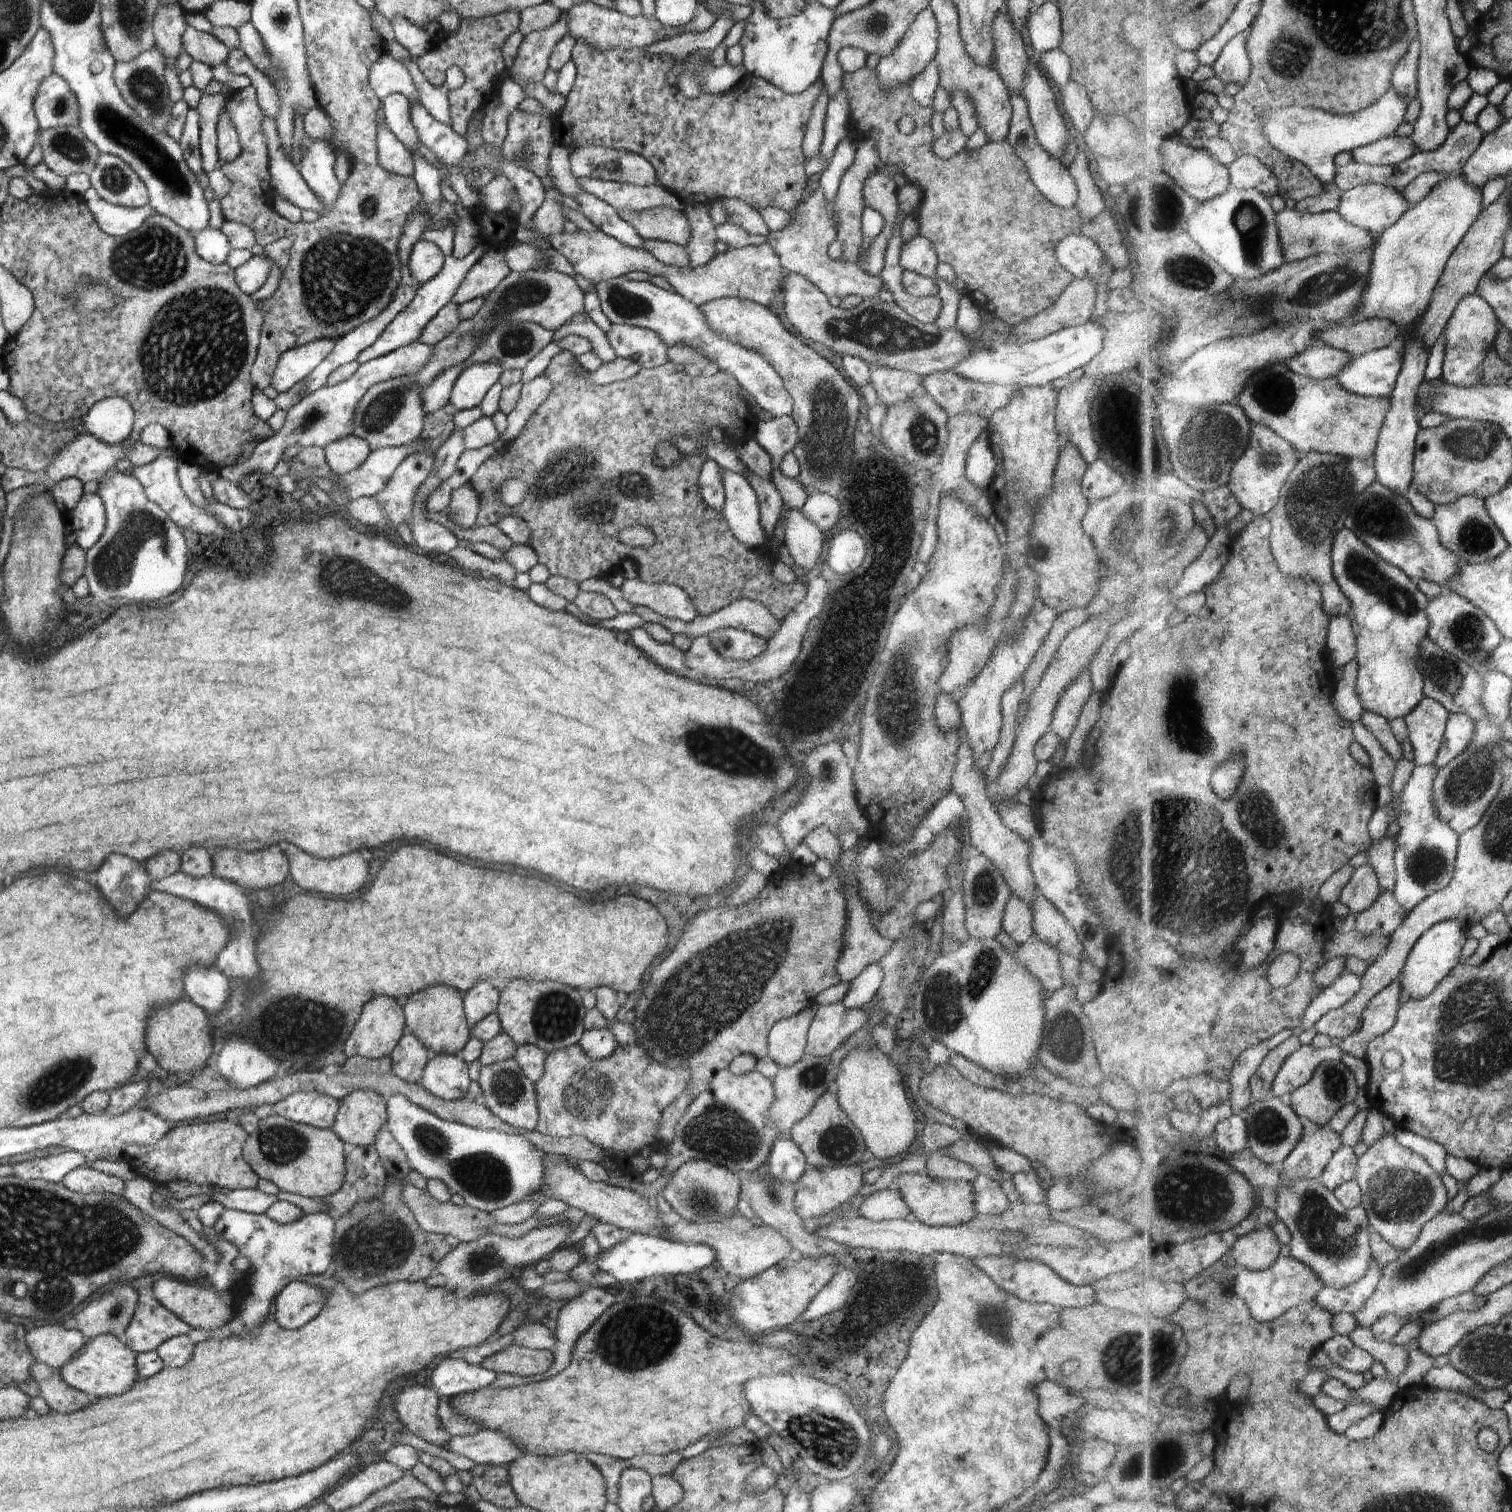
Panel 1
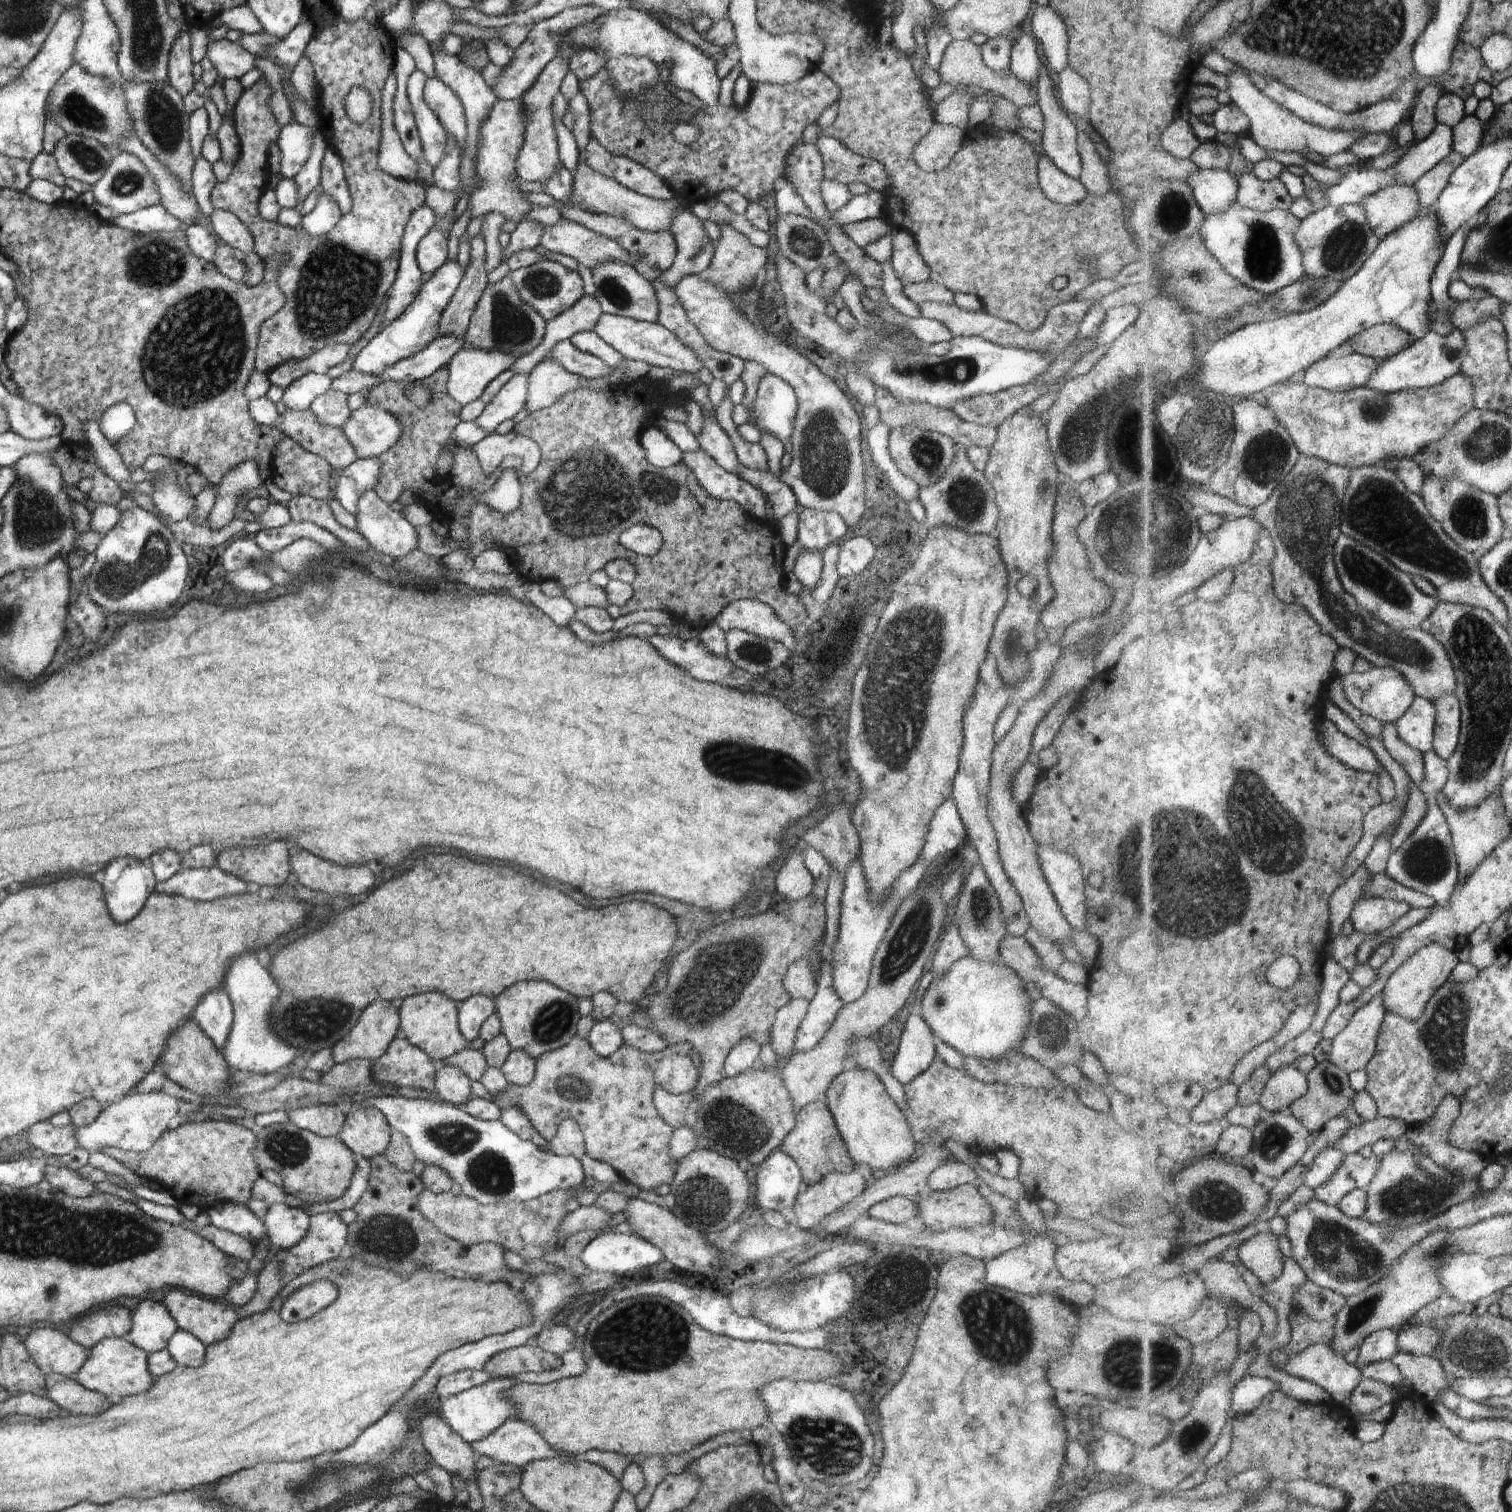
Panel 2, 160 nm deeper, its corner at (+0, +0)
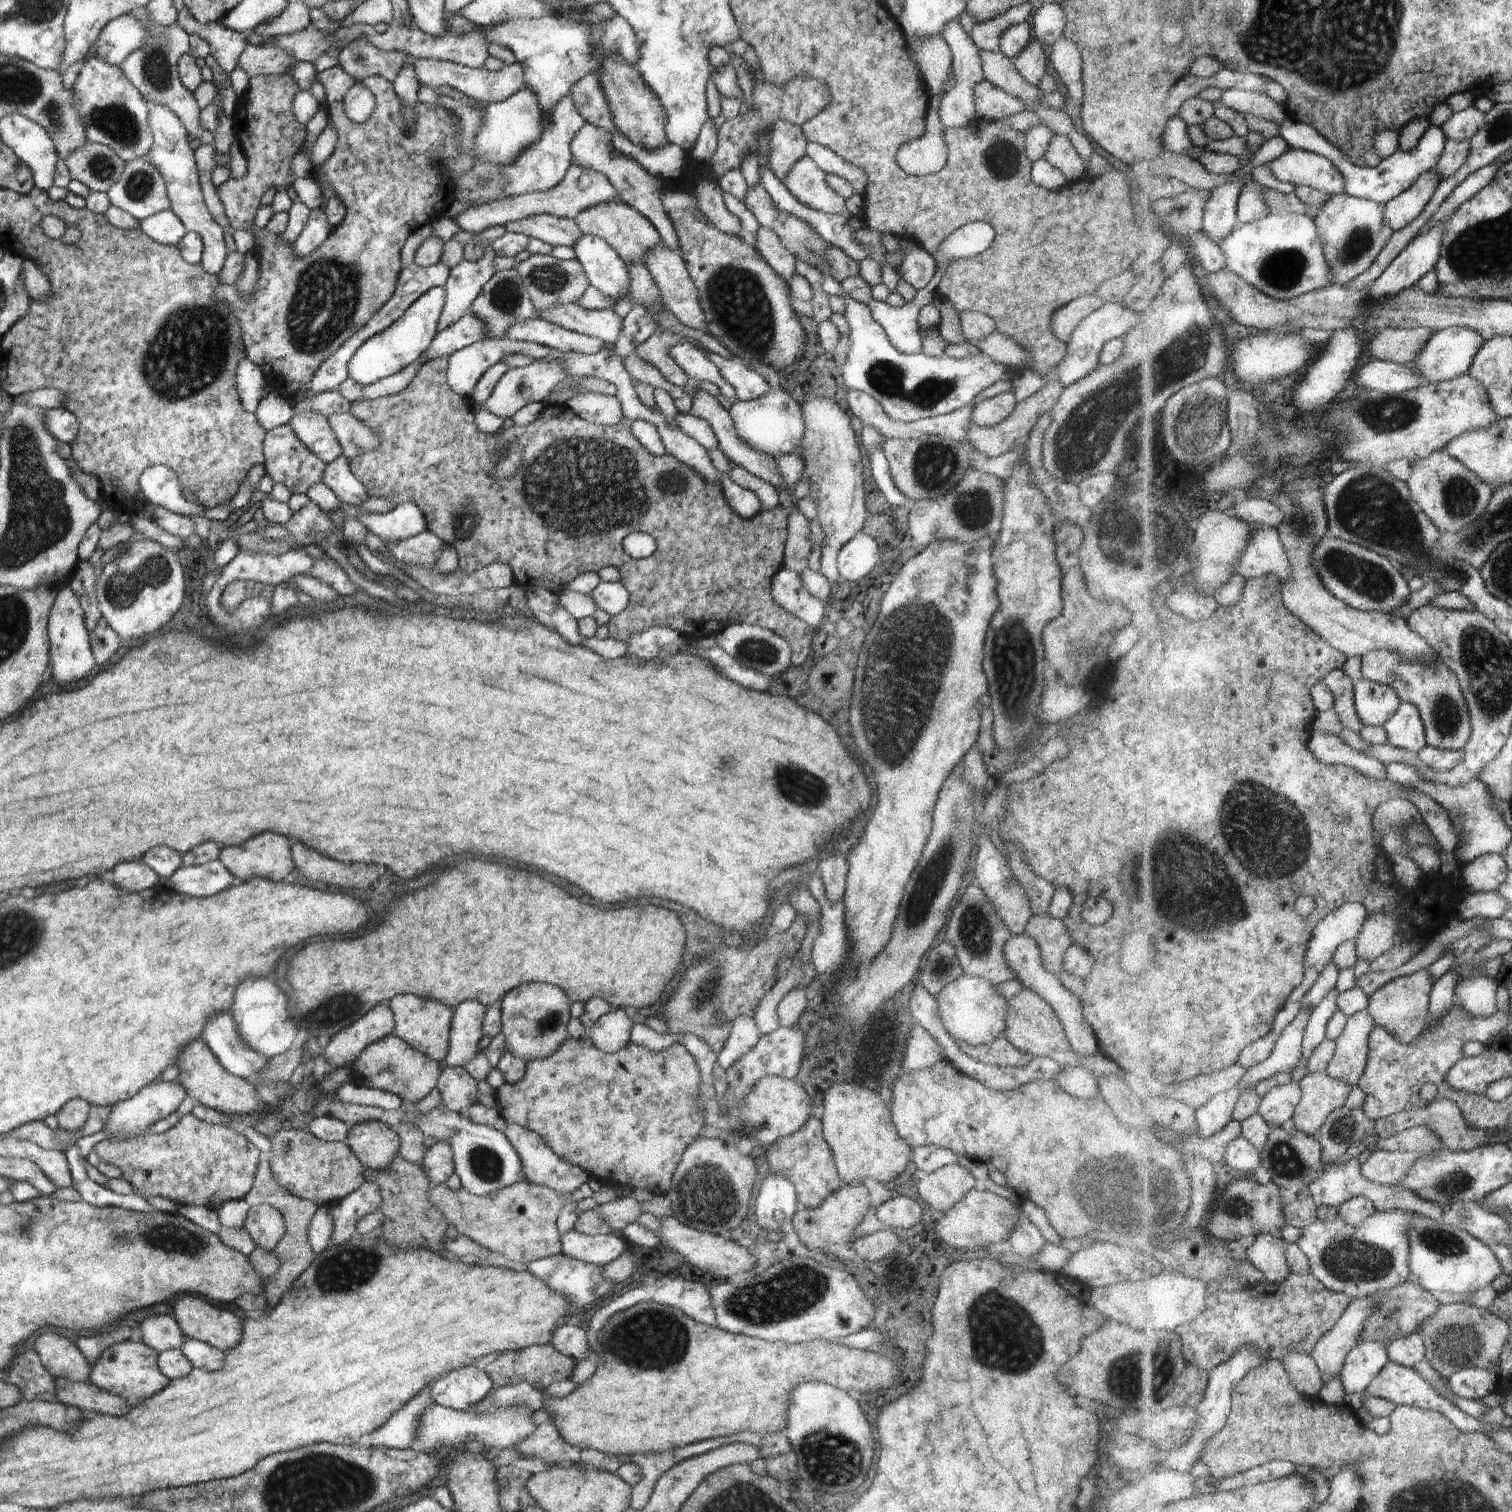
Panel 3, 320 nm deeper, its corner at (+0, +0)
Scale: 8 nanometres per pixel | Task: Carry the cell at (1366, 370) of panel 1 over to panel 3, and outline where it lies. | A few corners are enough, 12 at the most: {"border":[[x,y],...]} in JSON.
{"border":[[1434,331],[1413,367],[1432,384],[1470,373],[1486,338]]}

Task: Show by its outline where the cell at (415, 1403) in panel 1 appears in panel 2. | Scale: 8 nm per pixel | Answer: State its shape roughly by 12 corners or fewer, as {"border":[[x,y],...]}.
{"border":[[441,1414],[420,1420],[433,1464],[465,1483],[477,1477],[476,1453]]}

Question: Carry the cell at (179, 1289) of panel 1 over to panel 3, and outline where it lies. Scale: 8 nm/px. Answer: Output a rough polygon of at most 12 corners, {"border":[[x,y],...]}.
{"border":[[198,1295],[172,1306],[190,1339],[227,1355],[242,1338],[242,1320]]}

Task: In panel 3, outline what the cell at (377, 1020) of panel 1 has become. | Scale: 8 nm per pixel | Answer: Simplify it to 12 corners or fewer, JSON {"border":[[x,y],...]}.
{"border":[[384,1004],[333,1035],[324,1058],[348,1067],[369,1044],[392,1035]]}

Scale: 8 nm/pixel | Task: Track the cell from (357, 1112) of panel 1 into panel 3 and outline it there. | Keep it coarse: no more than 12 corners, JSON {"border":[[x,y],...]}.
{"border":[[387,1124],[350,1128],[347,1144],[365,1168],[383,1171],[401,1140]]}

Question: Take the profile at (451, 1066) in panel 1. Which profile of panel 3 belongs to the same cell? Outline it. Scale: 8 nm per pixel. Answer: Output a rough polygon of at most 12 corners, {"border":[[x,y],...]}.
{"border":[[443,1066],[441,1102],[459,1115],[478,1104],[477,1080],[464,1067]]}

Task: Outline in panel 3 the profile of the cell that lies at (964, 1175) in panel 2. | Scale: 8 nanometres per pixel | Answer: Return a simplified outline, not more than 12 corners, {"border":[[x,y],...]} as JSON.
{"border":[[948,1165],[917,1182],[935,1216],[978,1188],[970,1171]]}

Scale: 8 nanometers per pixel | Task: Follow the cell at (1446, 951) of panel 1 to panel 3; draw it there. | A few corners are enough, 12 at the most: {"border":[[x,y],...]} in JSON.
{"border":[[1427,969],[1397,978],[1371,997],[1378,1025],[1403,1043],[1428,1030]]}

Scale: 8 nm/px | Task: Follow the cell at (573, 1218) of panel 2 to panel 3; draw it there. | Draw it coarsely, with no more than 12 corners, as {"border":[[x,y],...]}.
{"border":[[634,1196],[594,1208],[619,1234],[643,1212]]}

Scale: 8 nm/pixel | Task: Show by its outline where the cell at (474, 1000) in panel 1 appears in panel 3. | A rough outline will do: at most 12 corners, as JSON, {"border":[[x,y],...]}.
{"border":[[486,1007],[453,1009],[443,1066],[463,1067],[480,1052]]}

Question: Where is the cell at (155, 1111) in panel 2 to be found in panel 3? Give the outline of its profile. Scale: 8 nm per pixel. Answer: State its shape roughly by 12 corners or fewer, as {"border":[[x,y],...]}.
{"border":[[158,1080],[111,1106],[108,1139],[147,1134],[178,1110],[177,1081]]}

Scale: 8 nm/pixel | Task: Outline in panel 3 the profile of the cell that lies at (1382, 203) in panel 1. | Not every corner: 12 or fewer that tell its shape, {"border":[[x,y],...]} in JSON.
{"border":[[1438,167],[1384,205],[1401,231],[1428,208],[1443,181]]}

